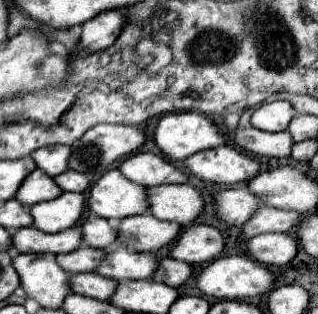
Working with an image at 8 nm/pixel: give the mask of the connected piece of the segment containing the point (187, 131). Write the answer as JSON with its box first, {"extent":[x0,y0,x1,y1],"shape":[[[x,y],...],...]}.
{"extent":[154,111,224,161],"shape":[[[194,111],[164,115],[154,129],[154,141],[172,161],[184,161],[196,151],[224,145],[218,127],[206,115]]]}

